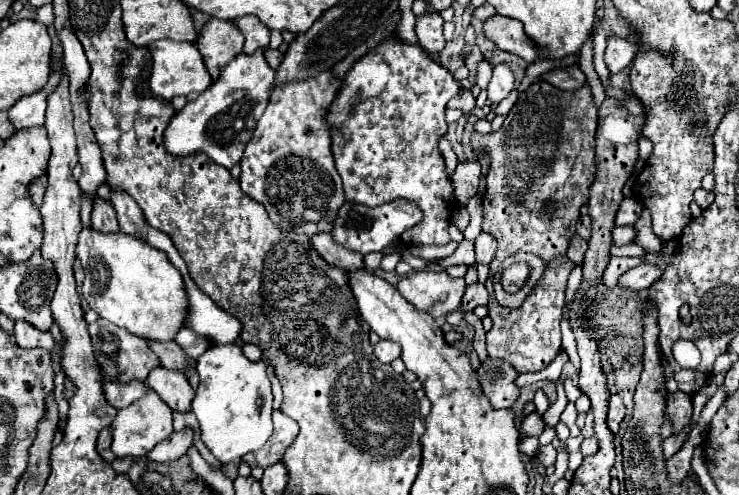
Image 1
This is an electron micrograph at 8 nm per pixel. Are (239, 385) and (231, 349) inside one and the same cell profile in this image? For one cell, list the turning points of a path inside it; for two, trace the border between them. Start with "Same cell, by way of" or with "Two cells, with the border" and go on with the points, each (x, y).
Same cell, by way of (236, 384)

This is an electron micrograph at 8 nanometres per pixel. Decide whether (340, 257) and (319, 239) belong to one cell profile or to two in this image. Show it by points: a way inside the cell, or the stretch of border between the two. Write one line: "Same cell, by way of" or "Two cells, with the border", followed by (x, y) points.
Same cell, by way of (330, 249)

